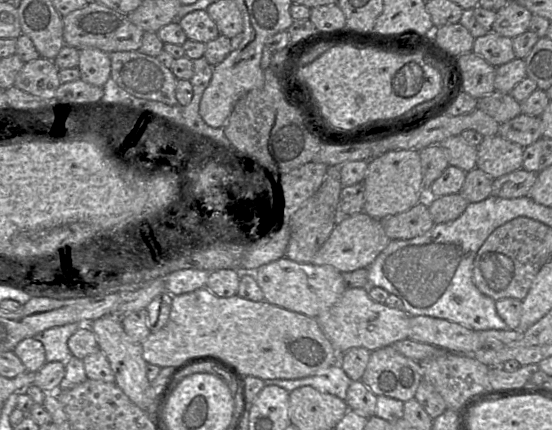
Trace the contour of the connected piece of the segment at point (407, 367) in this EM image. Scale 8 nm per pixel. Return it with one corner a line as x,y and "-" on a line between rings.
392,346
371,352
361,381
373,394
407,402
415,398
420,382
419,362
407,358

